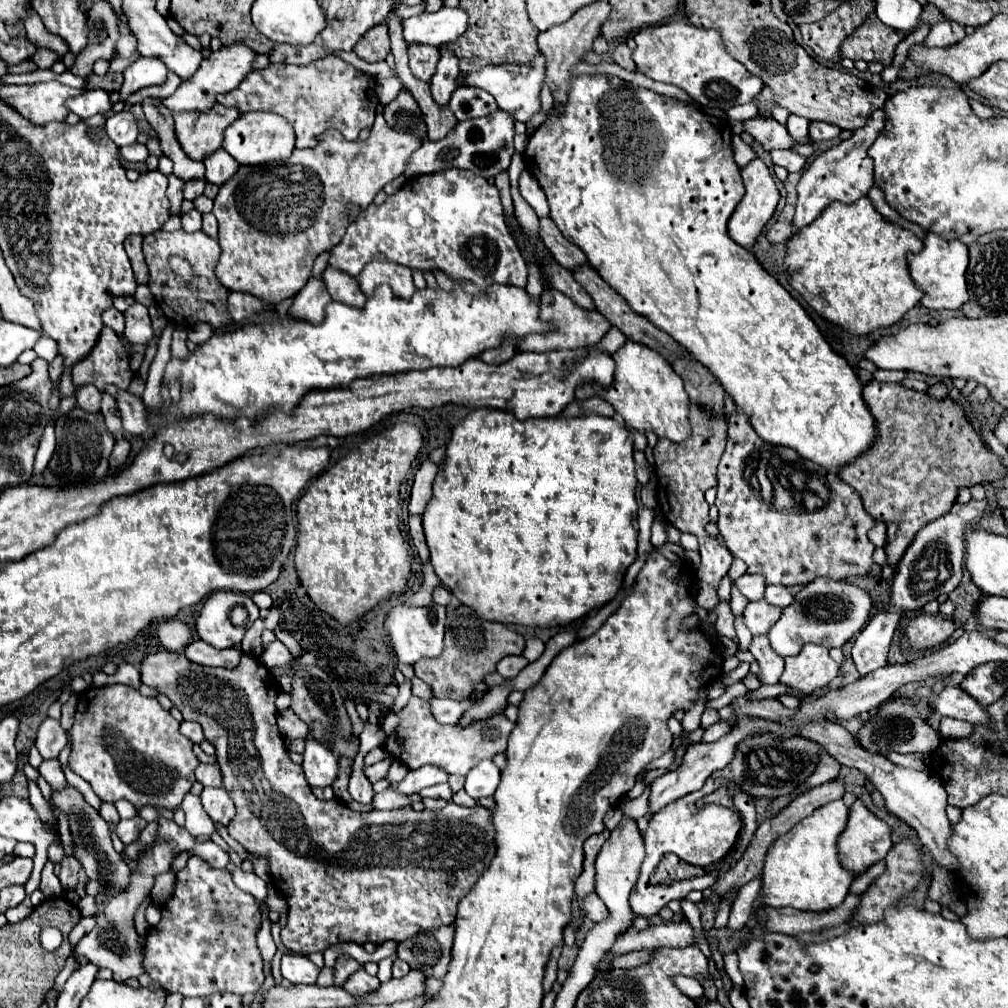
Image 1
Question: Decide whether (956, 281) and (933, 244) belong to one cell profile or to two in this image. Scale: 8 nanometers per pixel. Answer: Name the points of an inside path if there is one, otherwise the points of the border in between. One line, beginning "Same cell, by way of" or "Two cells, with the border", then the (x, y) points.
Same cell, by way of (936, 276)

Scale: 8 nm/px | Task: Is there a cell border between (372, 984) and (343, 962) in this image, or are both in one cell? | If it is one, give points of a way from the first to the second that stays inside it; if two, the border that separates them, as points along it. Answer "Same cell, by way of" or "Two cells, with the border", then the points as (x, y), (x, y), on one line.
Two cells, with the border (342, 986), (346, 982), (346, 979), (350, 977), (350, 975), (353, 975), (356, 971), (358, 971), (359, 968), (363, 968)

